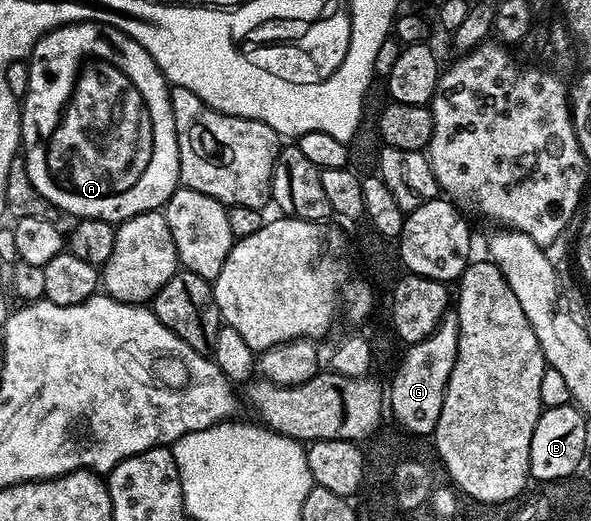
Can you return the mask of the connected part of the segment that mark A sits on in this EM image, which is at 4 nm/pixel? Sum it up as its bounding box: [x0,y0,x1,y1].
[20,23,180,225]

